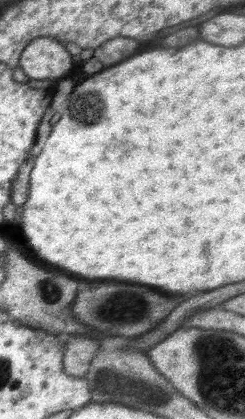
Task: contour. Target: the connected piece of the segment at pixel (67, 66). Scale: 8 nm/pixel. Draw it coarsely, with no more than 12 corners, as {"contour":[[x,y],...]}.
{"contour":[[49,37],[33,39],[18,65],[30,79],[59,81],[72,55]]}

